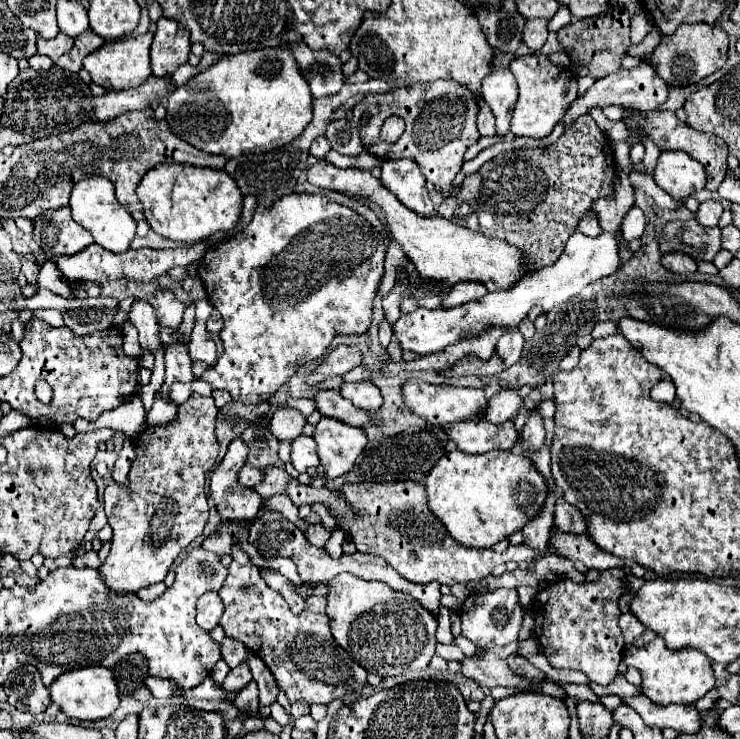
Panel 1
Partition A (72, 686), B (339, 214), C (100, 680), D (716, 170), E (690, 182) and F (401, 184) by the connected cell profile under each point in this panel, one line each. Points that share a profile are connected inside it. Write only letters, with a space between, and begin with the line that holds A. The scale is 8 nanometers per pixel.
A C
B
D
E
F

